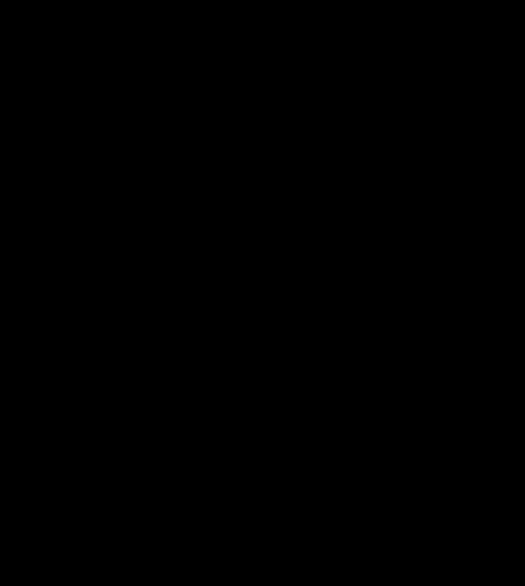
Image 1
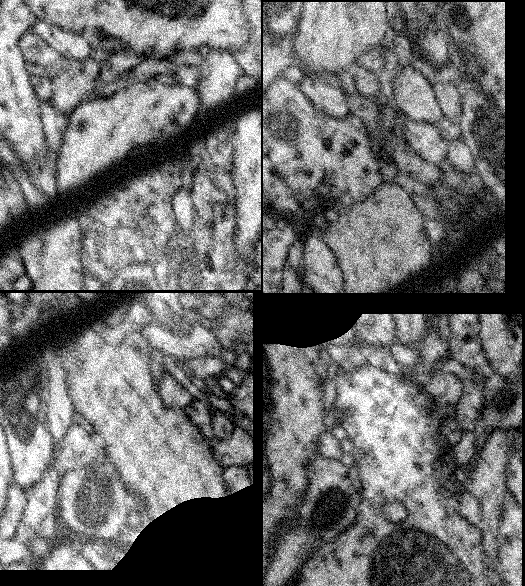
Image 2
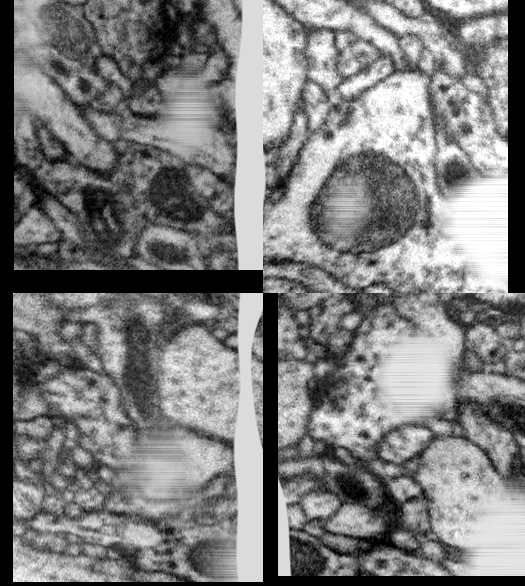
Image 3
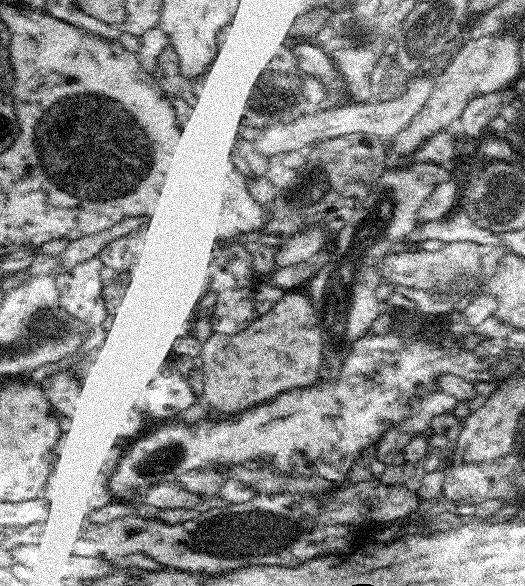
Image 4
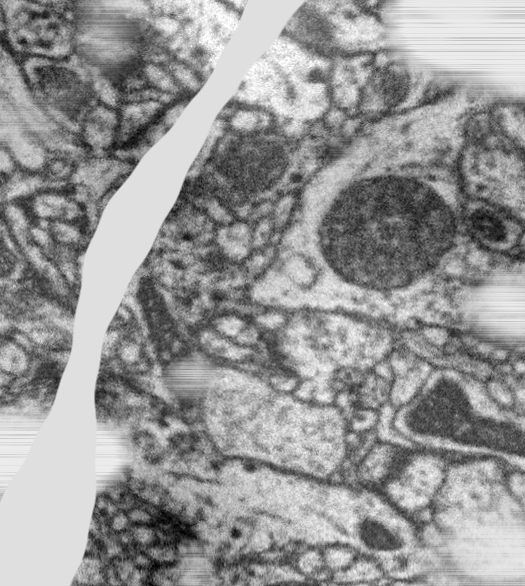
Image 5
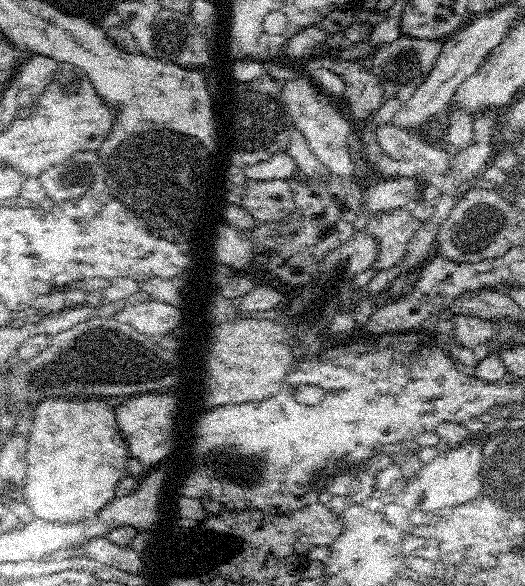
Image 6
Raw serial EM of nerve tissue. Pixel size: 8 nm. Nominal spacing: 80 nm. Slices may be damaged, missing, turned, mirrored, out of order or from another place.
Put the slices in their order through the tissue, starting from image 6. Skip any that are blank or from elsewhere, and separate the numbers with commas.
6, 5, 4, 3, 2

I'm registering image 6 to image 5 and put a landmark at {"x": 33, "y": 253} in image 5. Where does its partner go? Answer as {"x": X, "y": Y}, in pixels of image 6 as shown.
{"x": 433, "y": 232}

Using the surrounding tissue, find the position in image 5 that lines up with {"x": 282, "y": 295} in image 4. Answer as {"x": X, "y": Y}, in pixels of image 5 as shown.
{"x": 244, "y": 368}

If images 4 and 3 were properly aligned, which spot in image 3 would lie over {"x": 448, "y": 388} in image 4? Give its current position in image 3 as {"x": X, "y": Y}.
{"x": 26, "y": 414}

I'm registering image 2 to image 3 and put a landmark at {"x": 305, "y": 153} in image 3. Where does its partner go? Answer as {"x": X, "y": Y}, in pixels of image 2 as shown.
{"x": 156, "y": 54}

